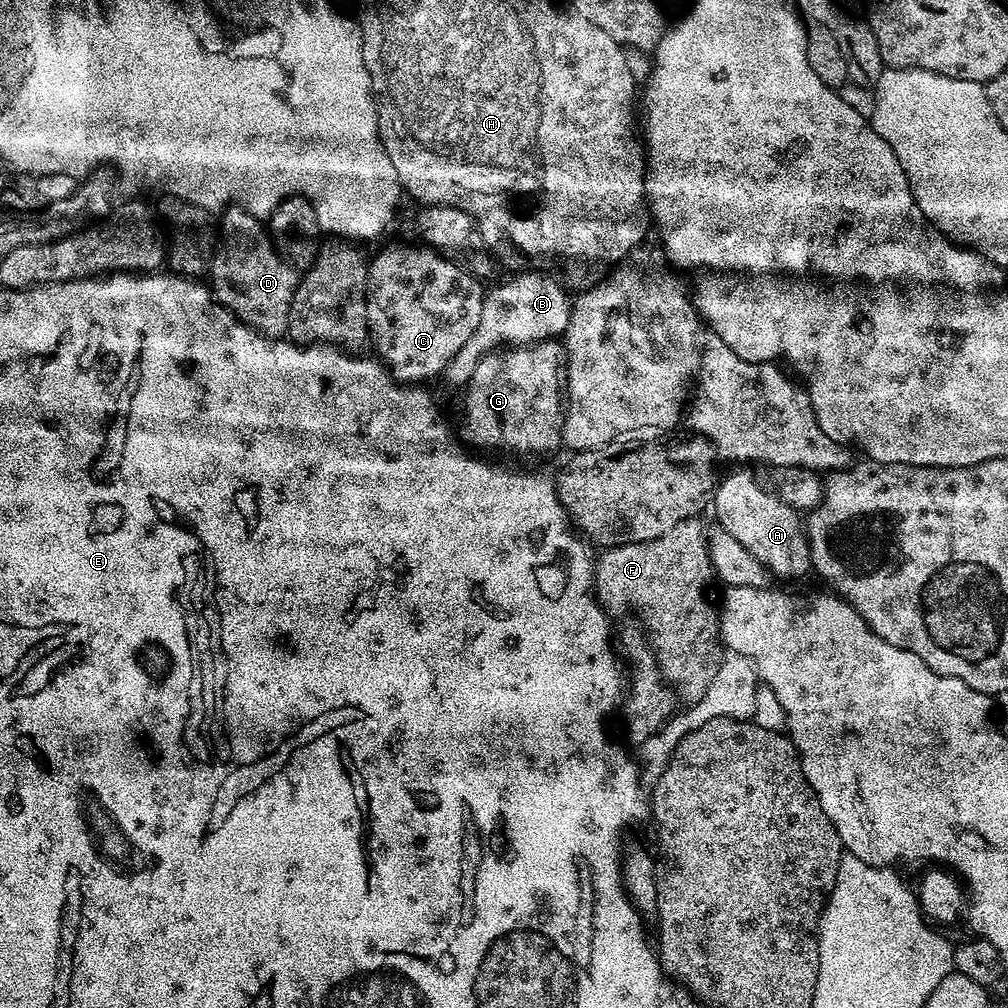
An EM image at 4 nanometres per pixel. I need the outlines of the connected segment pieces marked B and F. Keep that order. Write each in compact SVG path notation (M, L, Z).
M524 272L514 277L509 284L489 287L482 302L482 322L478 322L478 327L462 345L462 350L450 358L442 373L443 379L459 386L467 385L480 359L501 346L539 344L542 340L563 337L572 317L572 302L573 297L568 296L567 290L544 272Z
M693 518L678 522L674 530L666 530L666 534L653 540L605 548L594 560L596 599L612 614L624 612L627 608L640 612L639 619L650 637L652 651L656 653L656 661L660 663L668 687L675 692L677 701L688 706L698 703L702 694L710 690L710 682L714 682L718 666L722 666L722 658L726 654L720 639L720 613L717 605L713 601L711 604L704 597L708 592L708 583L714 580L714 573L708 553L706 524L702 521L703 519Z

